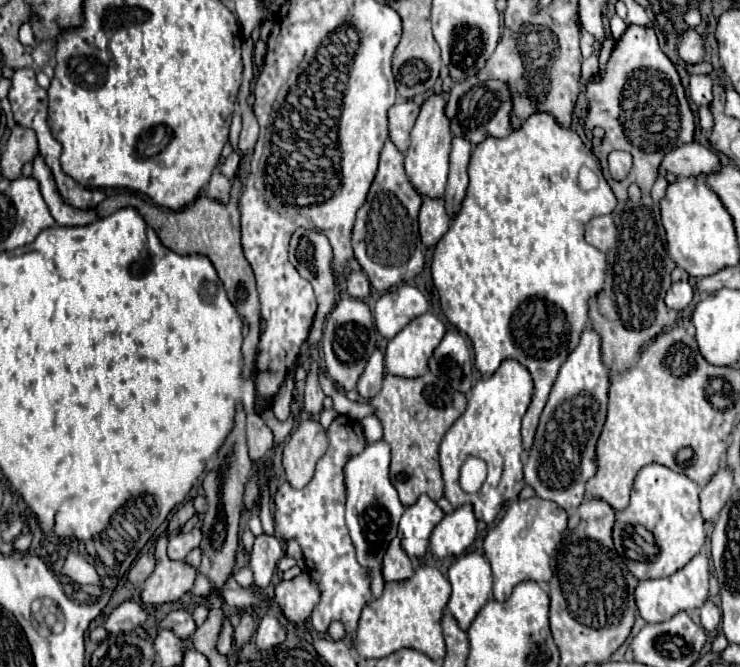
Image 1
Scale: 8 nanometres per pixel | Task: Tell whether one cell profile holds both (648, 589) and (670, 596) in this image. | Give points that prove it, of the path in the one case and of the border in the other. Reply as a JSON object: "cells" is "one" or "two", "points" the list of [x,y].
{"cells":"one","points":[[664,585]]}

